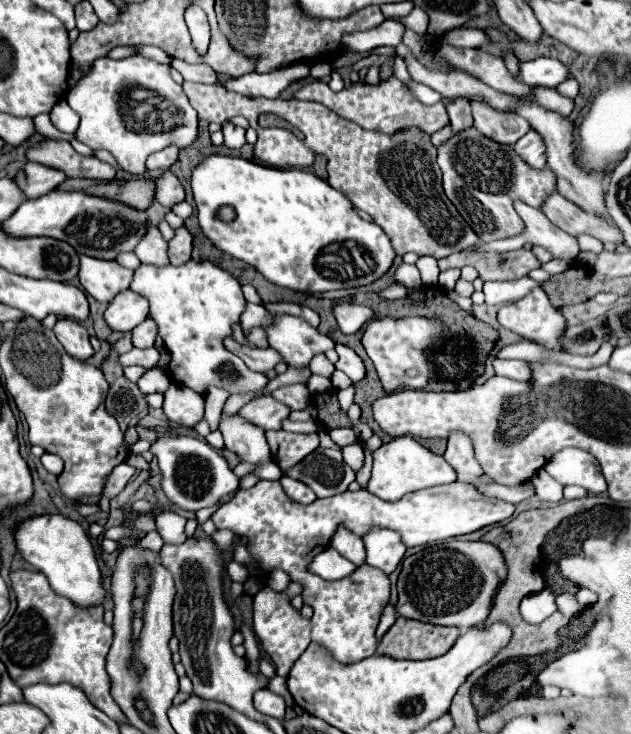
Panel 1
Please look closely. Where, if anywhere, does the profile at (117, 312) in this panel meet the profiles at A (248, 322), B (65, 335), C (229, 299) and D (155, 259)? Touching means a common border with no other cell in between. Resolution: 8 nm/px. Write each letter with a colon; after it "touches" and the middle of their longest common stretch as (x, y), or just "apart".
A: apart
B: apart
C: touches (143, 297)
D: apart

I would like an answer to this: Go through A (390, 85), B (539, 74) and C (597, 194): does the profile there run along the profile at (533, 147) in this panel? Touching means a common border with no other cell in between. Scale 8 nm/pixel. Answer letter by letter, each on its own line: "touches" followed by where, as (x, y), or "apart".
A: apart
B: apart
C: touches (542, 144)

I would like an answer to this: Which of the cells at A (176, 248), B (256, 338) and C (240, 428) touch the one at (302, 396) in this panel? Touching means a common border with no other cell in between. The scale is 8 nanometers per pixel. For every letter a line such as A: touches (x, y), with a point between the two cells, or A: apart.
A: apart
B: apart
C: apart

